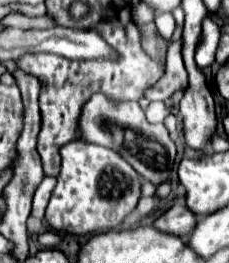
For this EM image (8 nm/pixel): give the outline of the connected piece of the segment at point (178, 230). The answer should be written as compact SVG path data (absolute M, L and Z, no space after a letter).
M175 203L159 219L155 219L153 227L163 233L173 233L173 235L185 239L195 229L195 223L197 223L197 217L183 203Z

